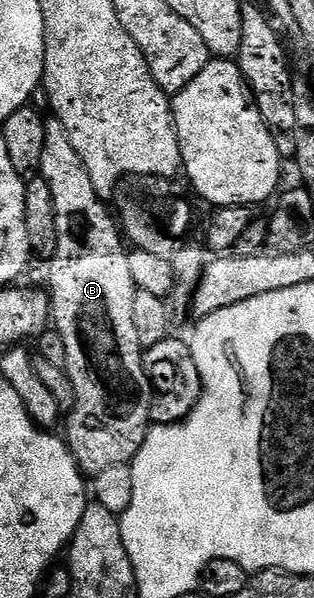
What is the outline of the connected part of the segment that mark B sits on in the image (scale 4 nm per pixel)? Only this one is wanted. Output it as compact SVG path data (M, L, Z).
M49 118L46 119L45 129L47 130L47 138L43 142L43 162L41 163L39 175L45 179L47 186L51 186L51 198L55 202L55 234L57 235L55 254L48 257L47 260L47 264L49 264L47 291L51 297L51 316L55 321L55 331L63 338L63 346L67 346L67 362L64 369L68 372L70 378L73 379L73 385L75 386L75 406L72 412L68 413L63 436L82 473L86 477L92 478L103 474L103 470L109 469L110 466L129 464L135 459L137 452L143 446L145 435L151 427L149 415L151 414L151 402L153 401L153 387L149 381L149 372L145 368L145 354L139 342L139 330L135 330L135 294L139 289L135 286L135 278L131 278L129 252L127 251L126 241L119 231L118 221L115 219L113 212L112 216L105 209L108 208L106 201L102 200L101 195L95 190L95 186L91 186L91 174L87 174L79 154L75 154L75 146L71 146L71 138L67 134L65 127L57 119Z

